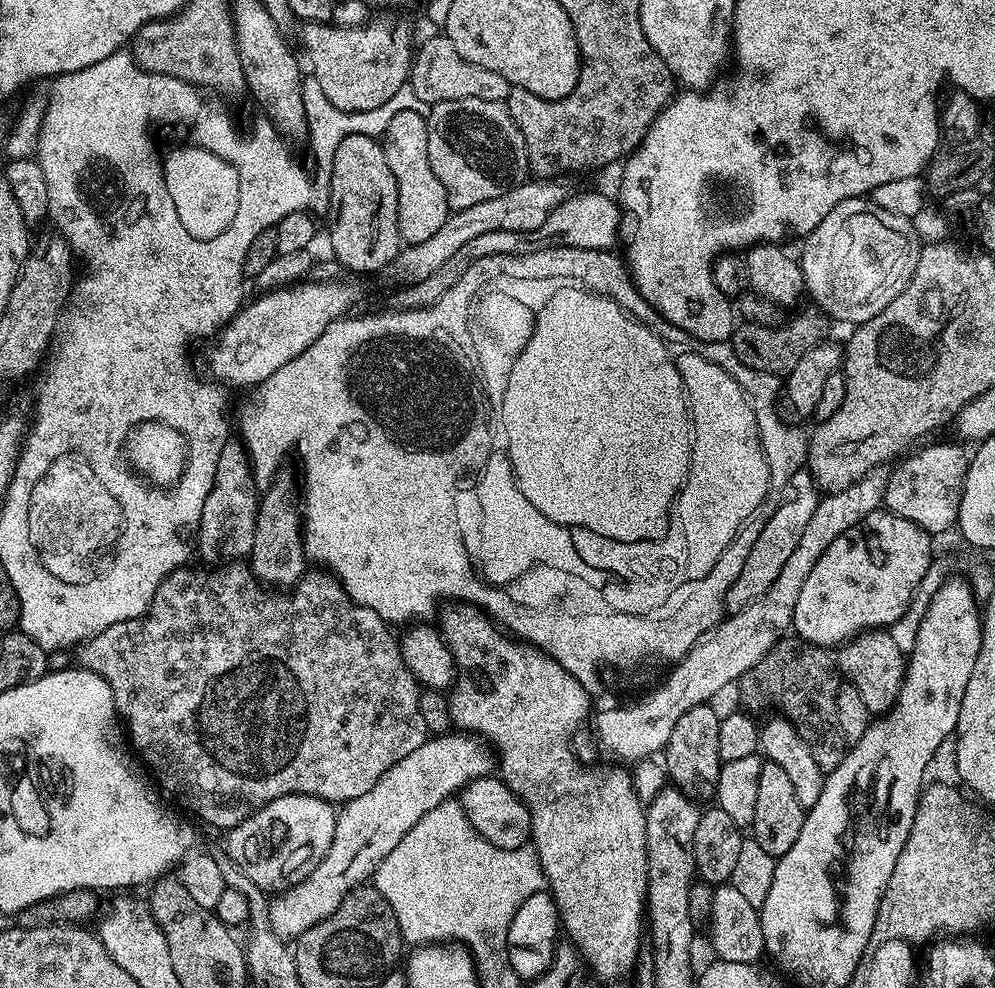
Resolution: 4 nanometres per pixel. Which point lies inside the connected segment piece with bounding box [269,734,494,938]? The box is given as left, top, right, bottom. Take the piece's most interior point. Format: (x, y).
(367, 828)

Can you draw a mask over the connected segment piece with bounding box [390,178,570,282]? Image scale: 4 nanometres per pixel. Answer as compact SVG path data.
M532 178L506 194L500 194L498 198L478 202L478 206L455 209L446 222L442 222L442 230L426 238L426 242L407 245L390 266L391 271L396 271L404 282L425 280L436 273L464 243L490 230L536 230L570 194L570 188L564 182L560 178Z

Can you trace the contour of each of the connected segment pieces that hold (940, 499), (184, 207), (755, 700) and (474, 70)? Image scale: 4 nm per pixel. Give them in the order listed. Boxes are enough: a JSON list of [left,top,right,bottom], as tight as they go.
[[883,443,970,534],[163,147,240,240],[738,634,846,774],[410,34,513,106]]

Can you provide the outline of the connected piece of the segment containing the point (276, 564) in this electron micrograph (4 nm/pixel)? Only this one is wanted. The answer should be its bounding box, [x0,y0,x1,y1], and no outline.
[250,475,306,590]

